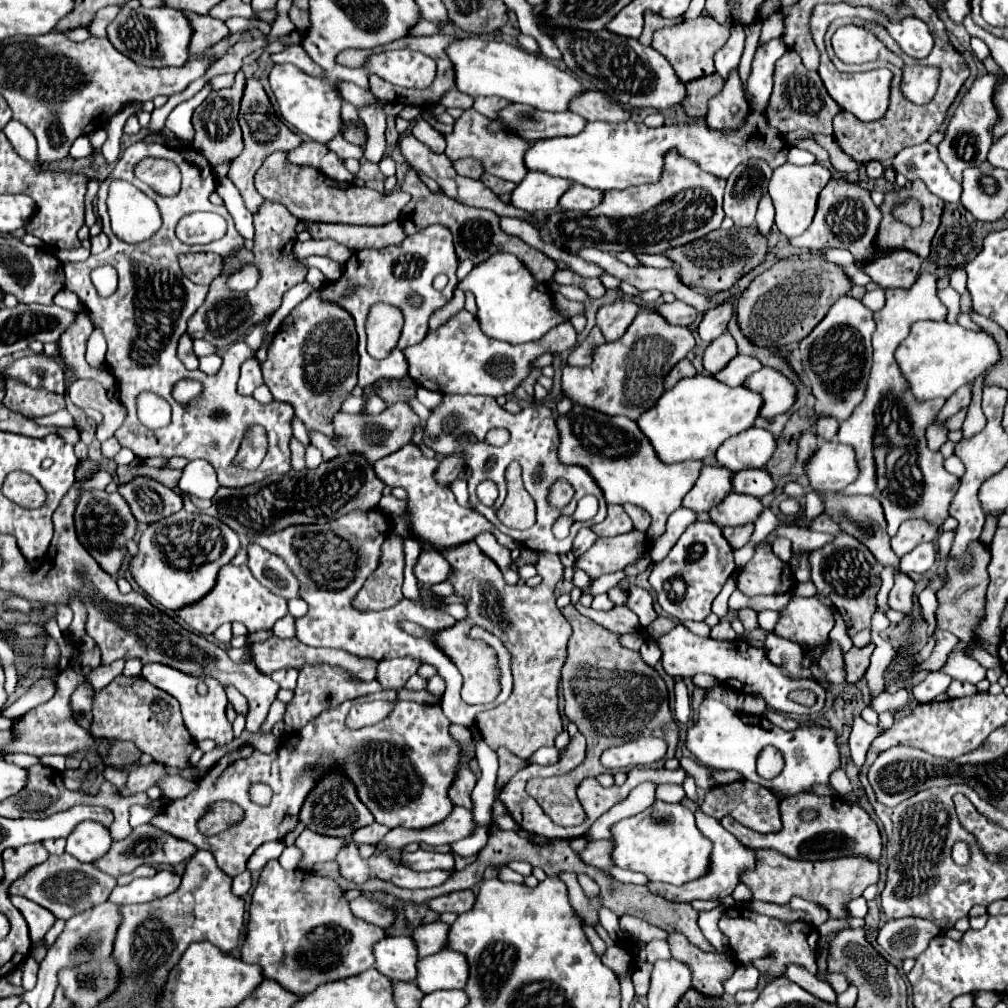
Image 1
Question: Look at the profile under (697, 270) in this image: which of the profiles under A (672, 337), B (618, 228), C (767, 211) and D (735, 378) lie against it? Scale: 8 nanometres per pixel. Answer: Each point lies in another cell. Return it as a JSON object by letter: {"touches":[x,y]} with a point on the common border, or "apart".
{"A":"apart","B":{"touches":[692,240]},"C":{"touches":[758,232]},"D":"apart"}

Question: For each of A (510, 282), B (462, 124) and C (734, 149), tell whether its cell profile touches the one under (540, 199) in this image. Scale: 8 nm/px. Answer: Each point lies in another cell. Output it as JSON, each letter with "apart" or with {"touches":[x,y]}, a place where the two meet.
{"A":"apart","B":{"touches":[522,178]},"C":{"touches":[553,175]}}

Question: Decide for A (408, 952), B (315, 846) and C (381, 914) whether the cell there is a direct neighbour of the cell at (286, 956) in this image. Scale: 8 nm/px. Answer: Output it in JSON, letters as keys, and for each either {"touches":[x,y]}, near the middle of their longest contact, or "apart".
{"A":{"touches":[373,947]},"B":{"touches":[304,870]},"C":{"touches":[362,918]}}

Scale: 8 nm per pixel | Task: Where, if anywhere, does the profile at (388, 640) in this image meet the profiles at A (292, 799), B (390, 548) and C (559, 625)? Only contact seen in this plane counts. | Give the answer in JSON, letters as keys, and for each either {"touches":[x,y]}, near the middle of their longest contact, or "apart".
{"A":{"touches":[445,714]},"B":{"touches":[367,579]},"C":{"touches":[510,668]}}

